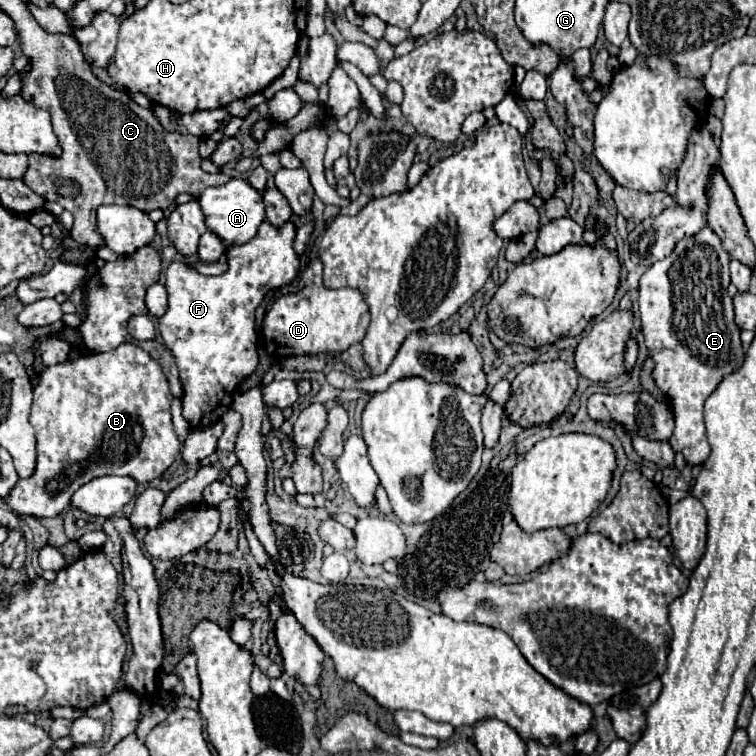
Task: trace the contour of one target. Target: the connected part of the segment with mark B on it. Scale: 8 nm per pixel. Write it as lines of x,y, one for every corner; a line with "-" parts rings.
124,343
106,353
94,353
76,361
44,367
38,385
34,387
34,403
30,423
38,439
38,465
34,475
18,479
16,489
4,497
4,503
20,515
56,517
72,501
72,495
102,475
130,475
138,483
150,483
160,477
180,453
180,441
170,417
172,393
168,389
162,367
134,343

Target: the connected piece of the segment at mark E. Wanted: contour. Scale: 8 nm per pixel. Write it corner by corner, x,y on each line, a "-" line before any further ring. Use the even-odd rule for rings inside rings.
706,227
698,235
682,239
672,255
664,257
662,261
656,261
640,279
638,303
642,335
646,339
646,347
650,349
650,357
656,361
654,381
658,389
668,395
676,421
670,445
674,451
680,451
686,457
688,465
702,465
710,453
704,429
704,401
716,391
716,385
720,385
720,377
734,373
744,363
740,329
734,321
734,307
728,295
728,263
730,255
724,251
718,235

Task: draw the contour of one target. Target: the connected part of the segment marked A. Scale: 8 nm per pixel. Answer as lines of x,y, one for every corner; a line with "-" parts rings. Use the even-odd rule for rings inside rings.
230,179
226,185
220,187
208,187
200,199
198,199
202,213
204,213
204,221
206,227
216,233
226,247
232,245
242,245
244,241
250,241
260,223
264,221
264,203
262,203
262,195
244,179

